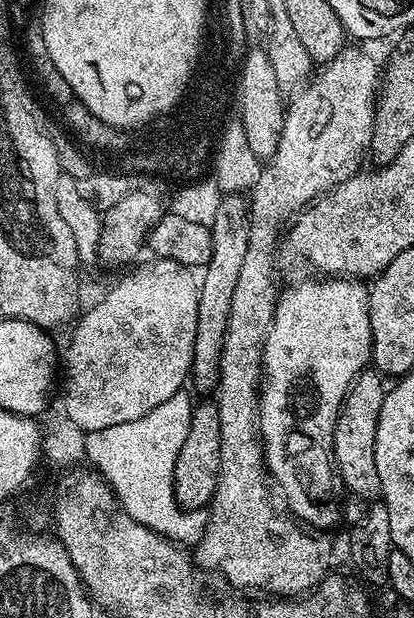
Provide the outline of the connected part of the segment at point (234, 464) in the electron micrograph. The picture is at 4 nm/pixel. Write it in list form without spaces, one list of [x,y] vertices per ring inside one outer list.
[[[344,49],[319,71],[322,72],[318,76],[315,74],[297,92],[299,95],[291,103],[289,100],[280,133],[280,145],[276,145],[276,153],[263,166],[253,191],[248,195],[250,204],[248,253],[244,257],[244,266],[240,269],[236,289],[232,293],[232,309],[228,313],[228,329],[224,335],[224,349],[220,355],[220,373],[216,388],[216,402],[220,417],[220,477],[214,500],[208,508],[206,532],[192,551],[192,558],[199,568],[219,567],[232,586],[259,587],[262,593],[269,593],[274,597],[305,595],[307,591],[313,591],[315,587],[320,586],[331,574],[330,547],[318,536],[321,534],[307,529],[285,510],[278,511],[273,497],[270,496],[272,487],[268,482],[266,461],[262,458],[262,441],[258,429],[262,347],[270,332],[274,320],[274,307],[278,304],[280,294],[280,287],[274,284],[274,259],[276,263],[280,236],[287,224],[305,211],[315,199],[359,174],[361,167],[358,166],[361,165],[362,158],[364,160],[367,158],[370,150],[376,92],[380,87],[379,64],[377,67],[373,57],[365,55],[362,51]]]

